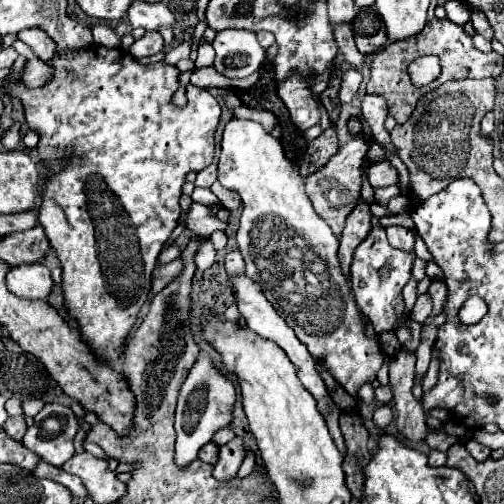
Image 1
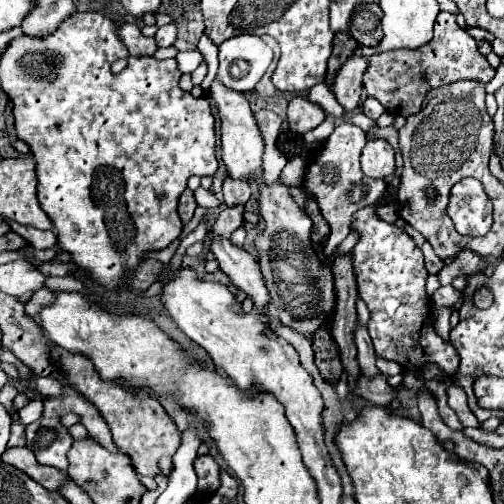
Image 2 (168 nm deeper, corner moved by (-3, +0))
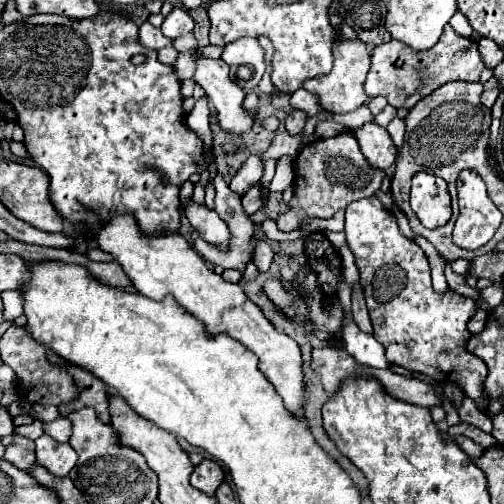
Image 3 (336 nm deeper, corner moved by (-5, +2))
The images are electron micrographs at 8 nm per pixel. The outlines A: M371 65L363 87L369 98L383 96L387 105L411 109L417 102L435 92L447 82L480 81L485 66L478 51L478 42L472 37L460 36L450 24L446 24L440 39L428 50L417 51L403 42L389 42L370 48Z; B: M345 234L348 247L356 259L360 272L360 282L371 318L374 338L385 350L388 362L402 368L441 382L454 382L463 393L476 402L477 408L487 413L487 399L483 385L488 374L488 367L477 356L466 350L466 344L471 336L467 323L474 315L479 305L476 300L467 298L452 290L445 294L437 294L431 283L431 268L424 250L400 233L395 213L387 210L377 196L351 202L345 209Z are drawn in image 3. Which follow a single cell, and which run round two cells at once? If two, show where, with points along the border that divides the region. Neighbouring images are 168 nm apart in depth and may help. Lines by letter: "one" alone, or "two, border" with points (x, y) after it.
A: one
B: one

